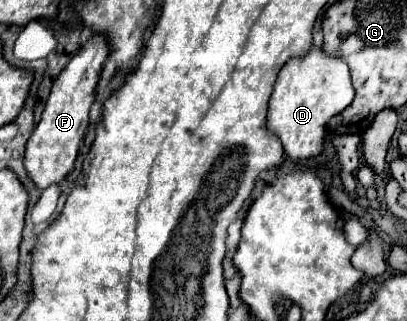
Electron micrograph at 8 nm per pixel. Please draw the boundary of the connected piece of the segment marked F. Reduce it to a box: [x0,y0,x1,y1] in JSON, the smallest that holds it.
[25,34,109,192]

